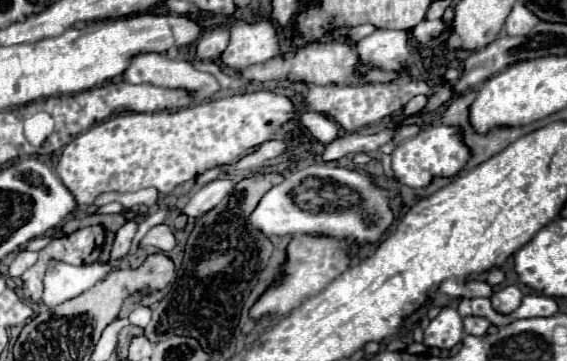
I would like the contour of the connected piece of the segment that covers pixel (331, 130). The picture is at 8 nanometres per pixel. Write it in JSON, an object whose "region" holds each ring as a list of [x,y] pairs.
{"region":[[[305,112],[299,122],[311,132],[311,136],[317,140],[317,142],[323,142],[323,144],[329,144],[337,138],[337,126],[331,118],[327,118],[325,114],[317,114],[317,112]]]}

